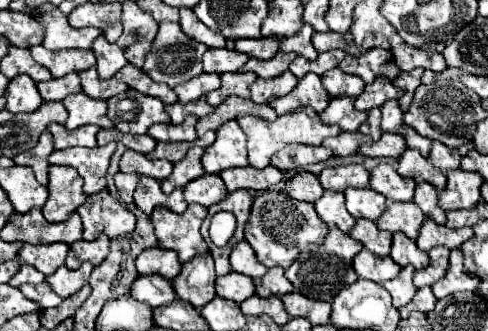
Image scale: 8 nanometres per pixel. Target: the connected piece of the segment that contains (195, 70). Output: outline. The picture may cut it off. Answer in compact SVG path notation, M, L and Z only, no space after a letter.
M160 22L158 24L158 32L156 38L152 42L150 52L146 54L146 62L142 66L142 70L160 84L168 84L168 86L176 86L180 82L186 82L194 76L198 76L202 72L202 56L208 50L208 46L202 46L200 42L194 42L192 38L186 38L186 34L180 30L180 24L176 22Z

